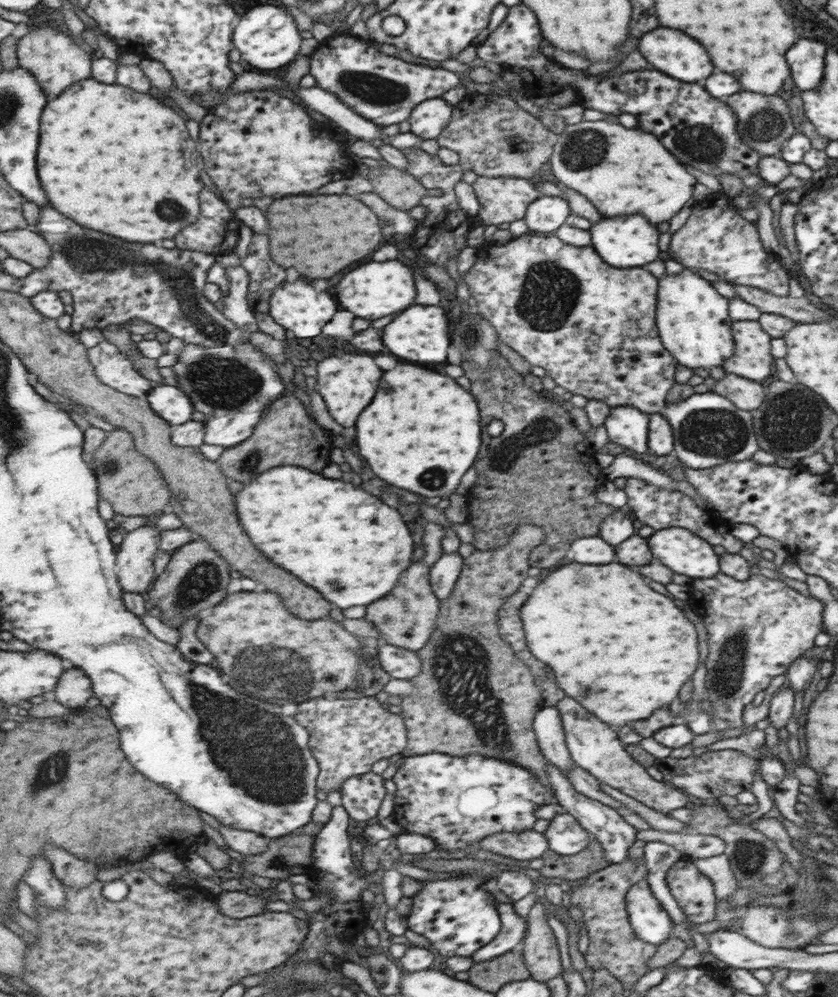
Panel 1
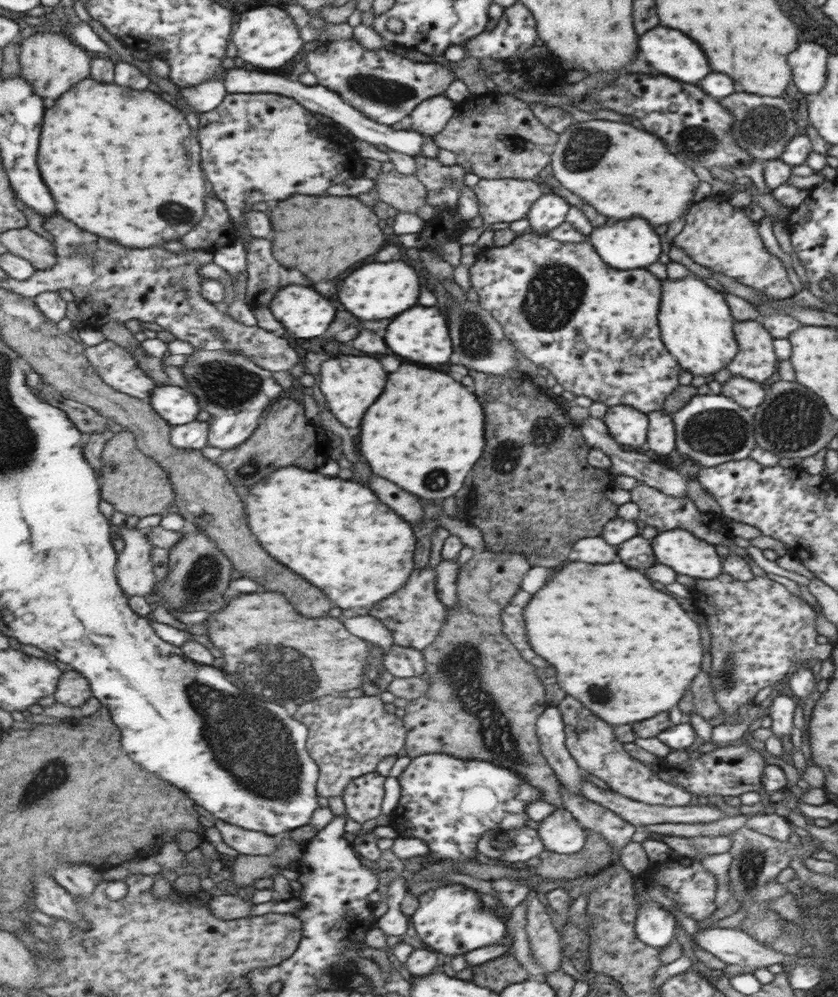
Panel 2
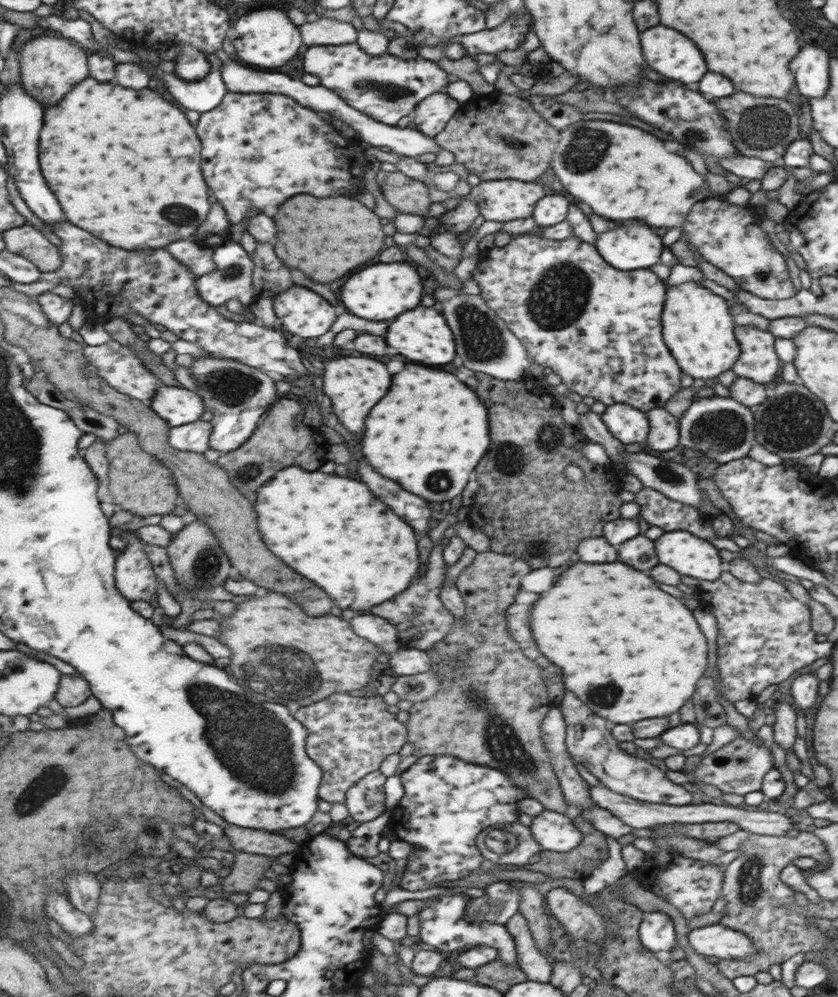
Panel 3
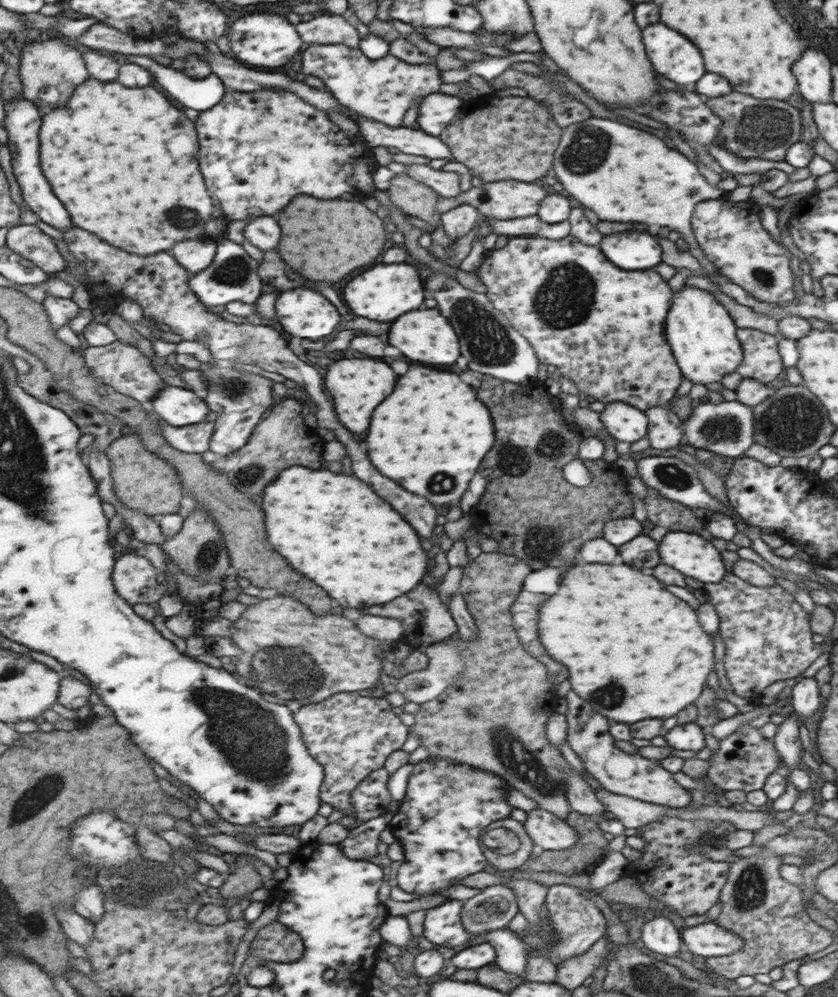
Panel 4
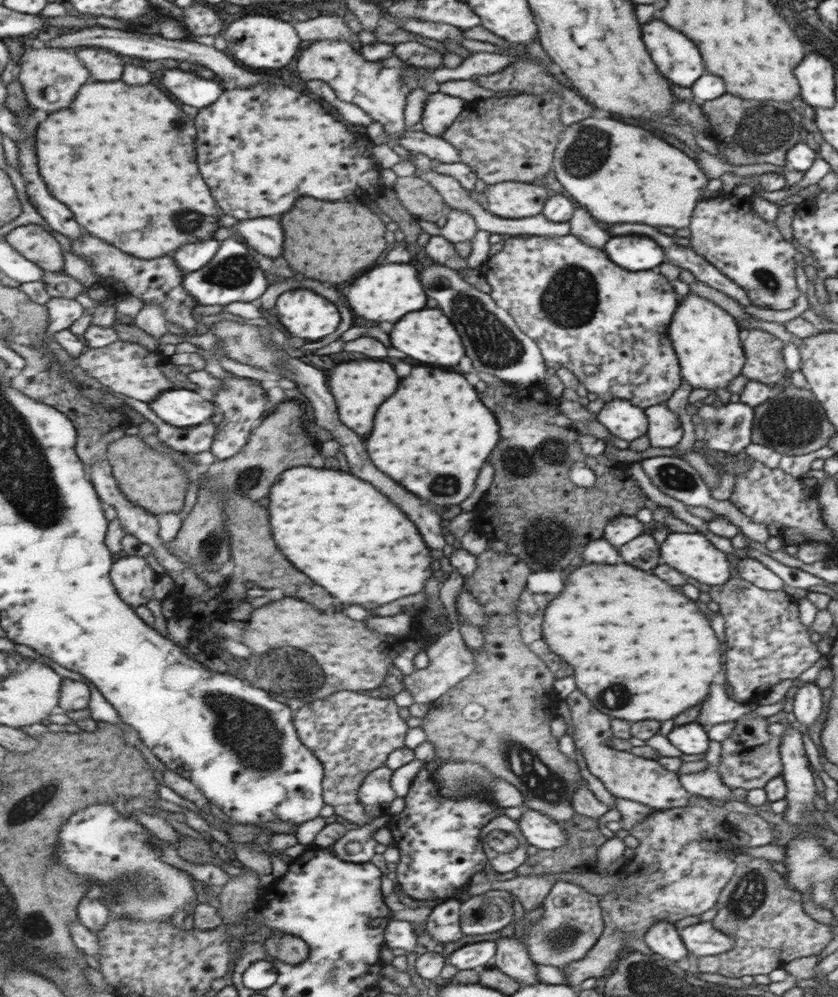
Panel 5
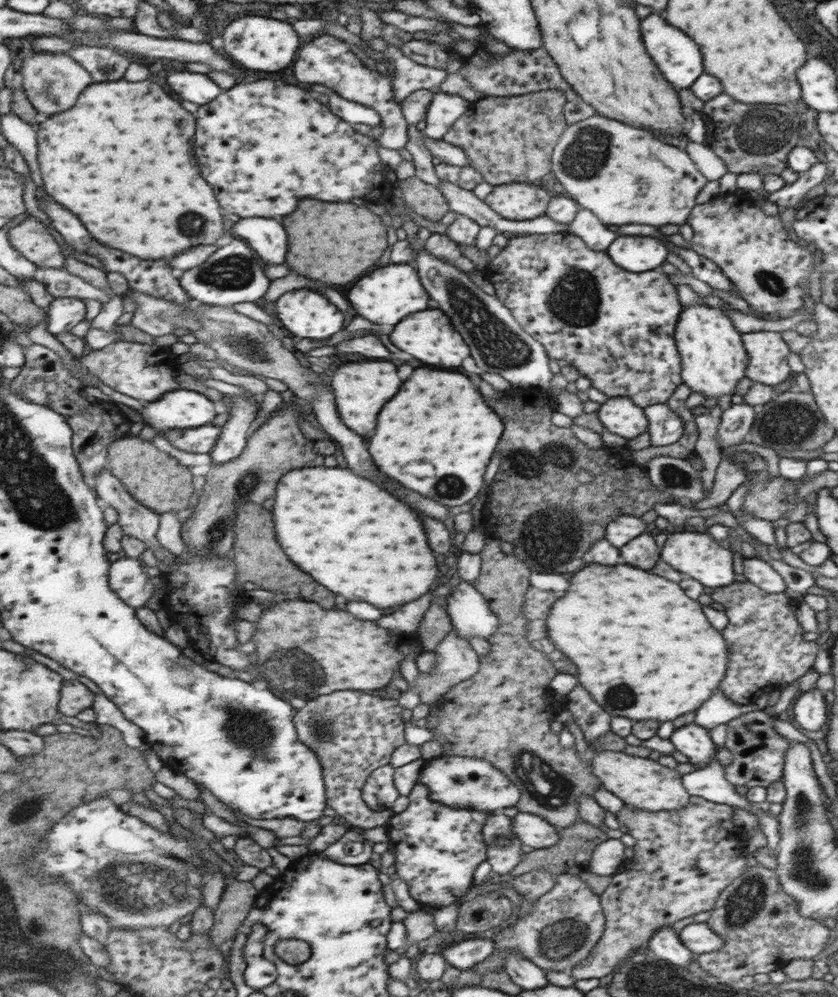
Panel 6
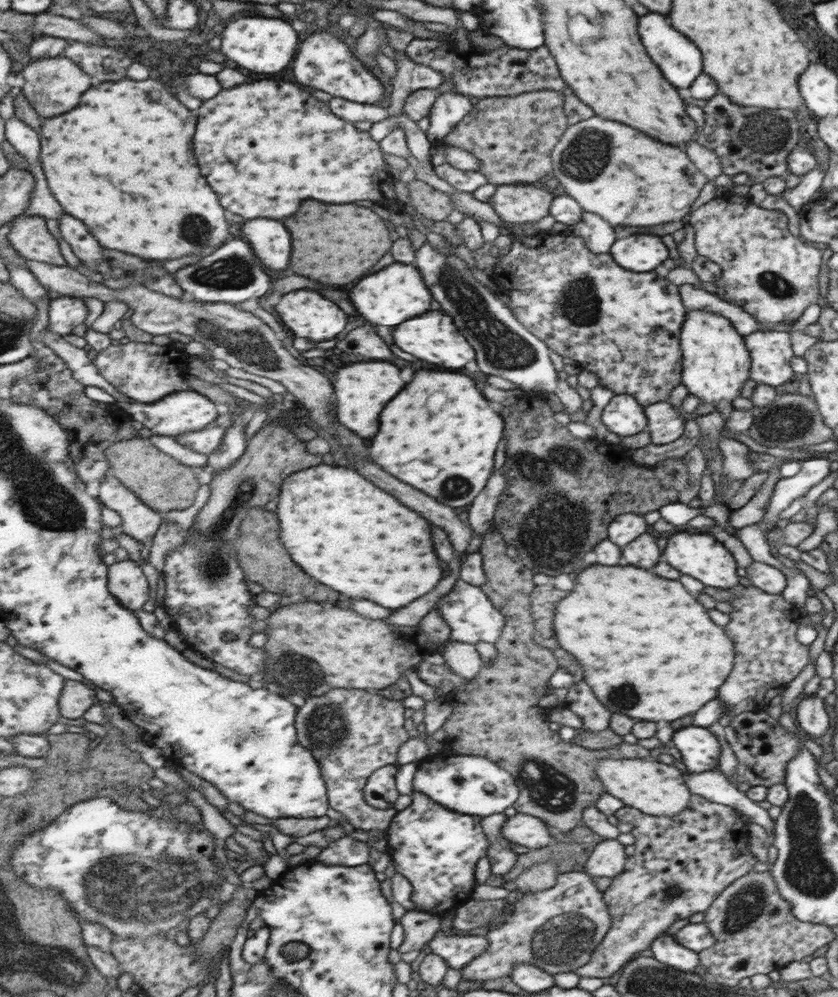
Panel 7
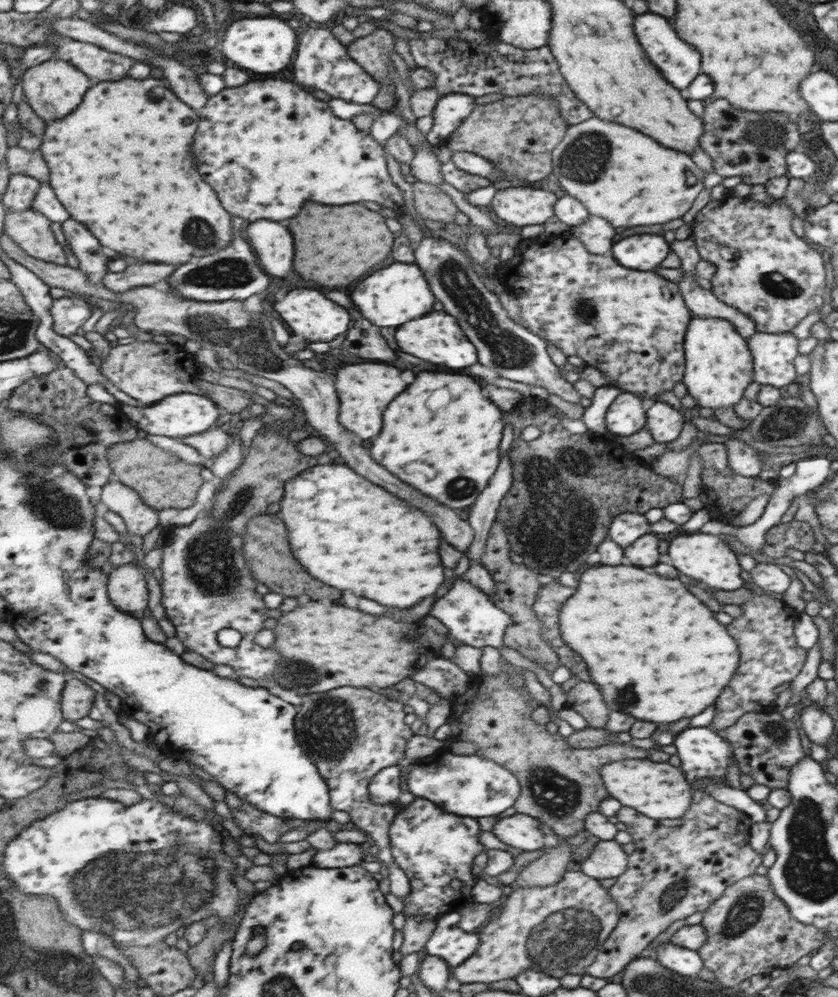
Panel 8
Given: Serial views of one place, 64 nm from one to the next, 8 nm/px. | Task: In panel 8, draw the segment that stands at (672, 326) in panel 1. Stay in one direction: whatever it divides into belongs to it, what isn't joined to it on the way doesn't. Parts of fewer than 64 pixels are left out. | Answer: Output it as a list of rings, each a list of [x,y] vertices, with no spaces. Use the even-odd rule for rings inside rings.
[[[691,317],[685,334],[683,335],[682,349],[684,352],[684,371],[682,383],[686,386],[686,394],[696,401],[696,408],[731,408],[741,396],[745,386],[751,382],[751,359],[747,340],[737,334],[734,326],[721,318]]]

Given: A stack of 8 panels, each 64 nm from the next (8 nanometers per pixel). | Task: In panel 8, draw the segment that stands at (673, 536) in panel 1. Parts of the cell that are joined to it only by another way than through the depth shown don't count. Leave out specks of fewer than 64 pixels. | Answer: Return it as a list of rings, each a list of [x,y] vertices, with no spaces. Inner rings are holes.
[[[700,532],[687,533],[687,536],[677,536],[669,542],[667,558],[673,568],[677,568],[681,574],[695,578],[711,588],[722,591],[734,591],[743,587],[739,578],[739,564],[735,560],[735,554],[719,540],[719,536],[711,536]]]

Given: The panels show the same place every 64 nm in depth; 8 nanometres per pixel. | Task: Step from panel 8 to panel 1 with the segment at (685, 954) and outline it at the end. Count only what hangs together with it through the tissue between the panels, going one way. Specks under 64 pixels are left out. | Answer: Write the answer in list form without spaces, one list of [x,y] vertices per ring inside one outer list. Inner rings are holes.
[[[645,879],[627,889],[625,900],[628,923],[638,939],[657,947],[670,936],[671,916],[660,906]]]

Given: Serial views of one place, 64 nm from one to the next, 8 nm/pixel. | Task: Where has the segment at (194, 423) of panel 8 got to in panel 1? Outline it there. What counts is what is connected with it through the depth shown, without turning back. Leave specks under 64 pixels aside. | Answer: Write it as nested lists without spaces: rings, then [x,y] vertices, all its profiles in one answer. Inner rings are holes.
[[[155,385],[146,399],[152,409],[172,426],[190,421],[191,414],[195,412],[192,398],[189,398],[189,395],[179,386]]]

